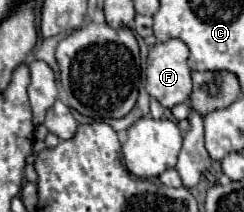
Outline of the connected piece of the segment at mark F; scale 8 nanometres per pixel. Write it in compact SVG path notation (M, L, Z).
M168 39L150 49L146 91L168 109L188 101L192 93L190 67L186 63L188 53L188 47L180 39Z

